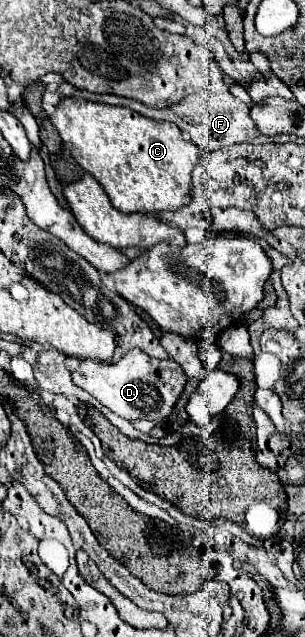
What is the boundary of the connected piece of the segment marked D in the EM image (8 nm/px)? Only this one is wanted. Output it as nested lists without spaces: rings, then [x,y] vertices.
[[[132,349],[118,363],[80,361],[78,369],[72,373],[72,383],[90,393],[98,403],[108,407],[112,413],[128,421],[136,419],[160,421],[172,413],[172,407],[186,385],[186,375],[182,367],[172,359],[160,361],[142,353],[140,349]]]

